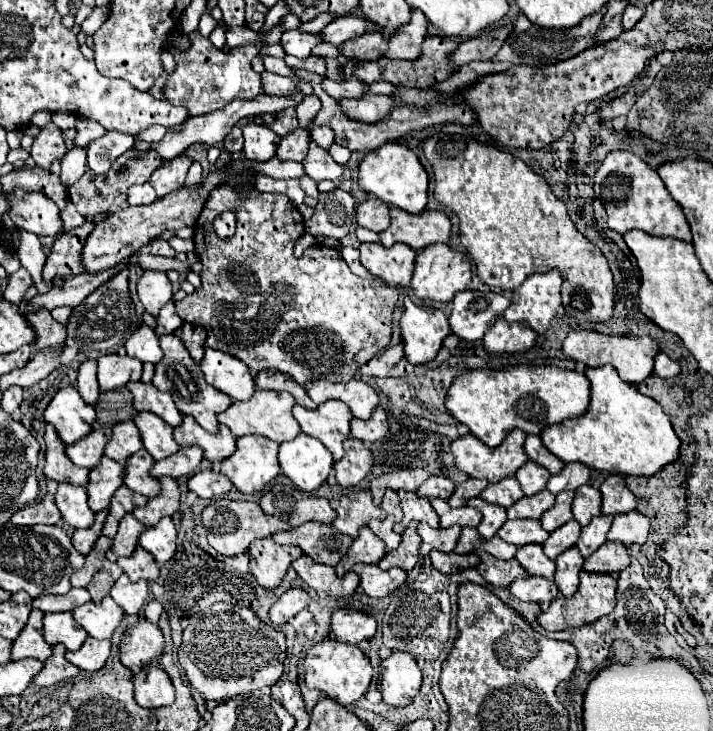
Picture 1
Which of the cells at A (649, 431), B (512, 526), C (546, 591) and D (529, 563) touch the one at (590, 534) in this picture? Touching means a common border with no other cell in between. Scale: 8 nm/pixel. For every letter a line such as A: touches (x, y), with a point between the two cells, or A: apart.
A: apart
B: apart
C: apart
D: apart

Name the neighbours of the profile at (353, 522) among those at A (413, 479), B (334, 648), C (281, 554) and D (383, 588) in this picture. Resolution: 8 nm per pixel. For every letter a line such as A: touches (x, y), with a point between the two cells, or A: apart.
A: touches (372, 499)
B: apart
C: apart
D: apart

